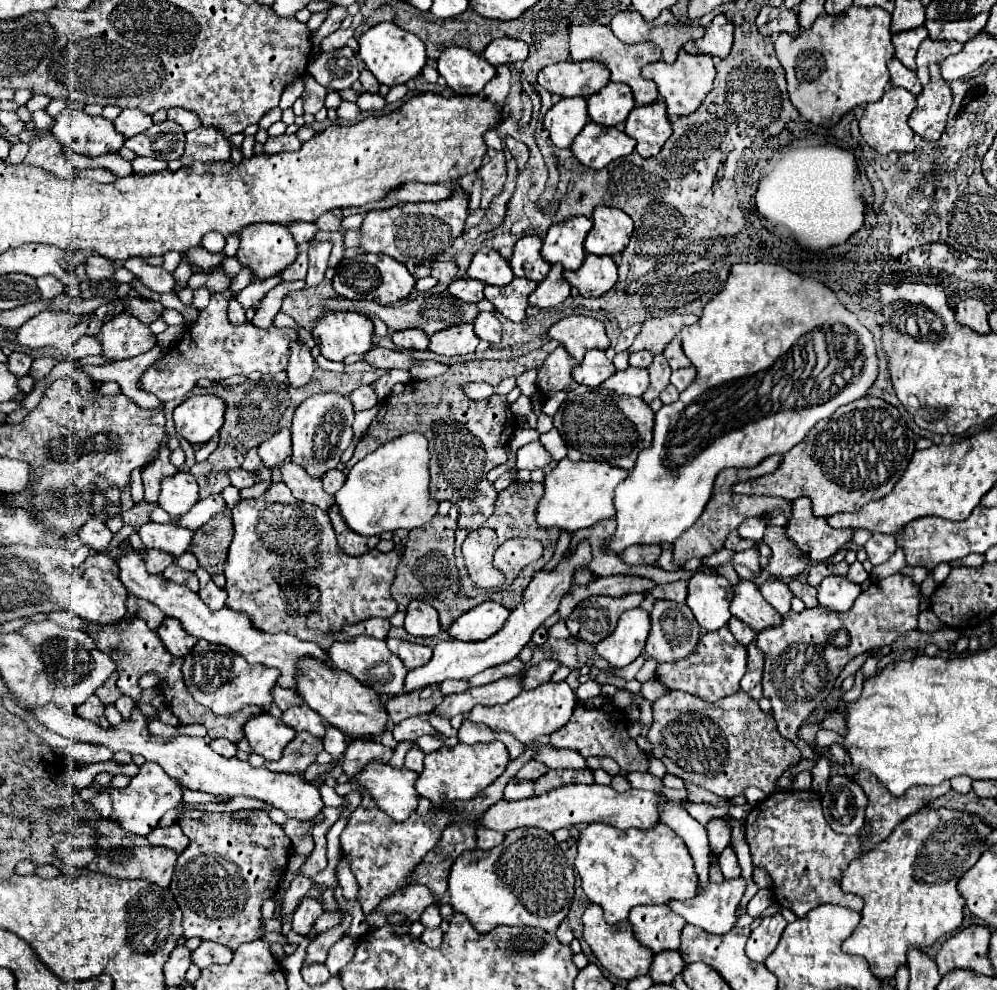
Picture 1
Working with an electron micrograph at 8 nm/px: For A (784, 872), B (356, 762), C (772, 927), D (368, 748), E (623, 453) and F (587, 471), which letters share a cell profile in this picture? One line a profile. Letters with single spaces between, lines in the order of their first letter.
A
B D
C
E
F

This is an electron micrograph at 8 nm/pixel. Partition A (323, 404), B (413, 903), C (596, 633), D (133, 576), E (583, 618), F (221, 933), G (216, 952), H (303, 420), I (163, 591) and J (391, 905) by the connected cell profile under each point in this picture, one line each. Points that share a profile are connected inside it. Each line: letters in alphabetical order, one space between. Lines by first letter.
A H
B J
C E
D I
F
G

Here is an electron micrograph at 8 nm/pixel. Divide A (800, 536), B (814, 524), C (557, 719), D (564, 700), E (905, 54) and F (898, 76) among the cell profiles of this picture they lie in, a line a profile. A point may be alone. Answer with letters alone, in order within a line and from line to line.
A B
C D
E
F

